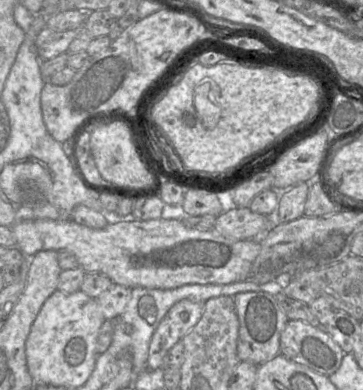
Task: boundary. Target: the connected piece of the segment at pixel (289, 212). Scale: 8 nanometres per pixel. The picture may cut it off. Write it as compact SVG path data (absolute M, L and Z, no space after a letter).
M302 182L292 188L279 191L276 209L268 214L268 230L304 216L304 206L308 196L309 184Z

